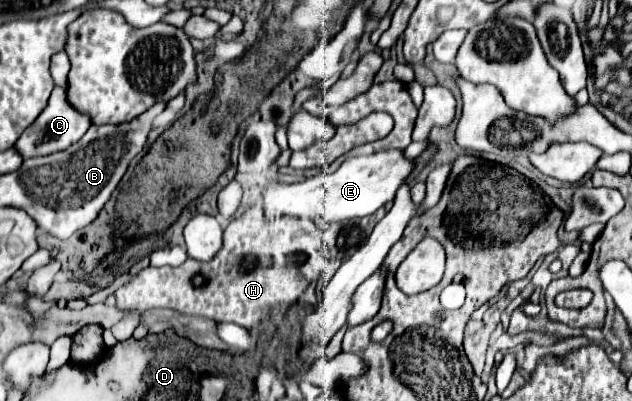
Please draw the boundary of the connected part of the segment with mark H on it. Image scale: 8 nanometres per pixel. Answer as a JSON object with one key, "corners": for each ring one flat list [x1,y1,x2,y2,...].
{"corners":[[252,205,242,217,228,223,224,229,224,249,214,257,214,261,202,263,188,259,180,267,146,267,134,275,126,285,114,291,116,307,126,315,112,327,112,333,118,341,132,337,132,331,140,323,140,315,148,309,174,309,182,315,204,315,220,323,238,323,248,331,254,331,262,321,270,317,270,309,292,305,312,281,318,281,324,265,330,261,328,247,316,237,320,229,310,219,278,219,276,223,266,223,262,213]]}

